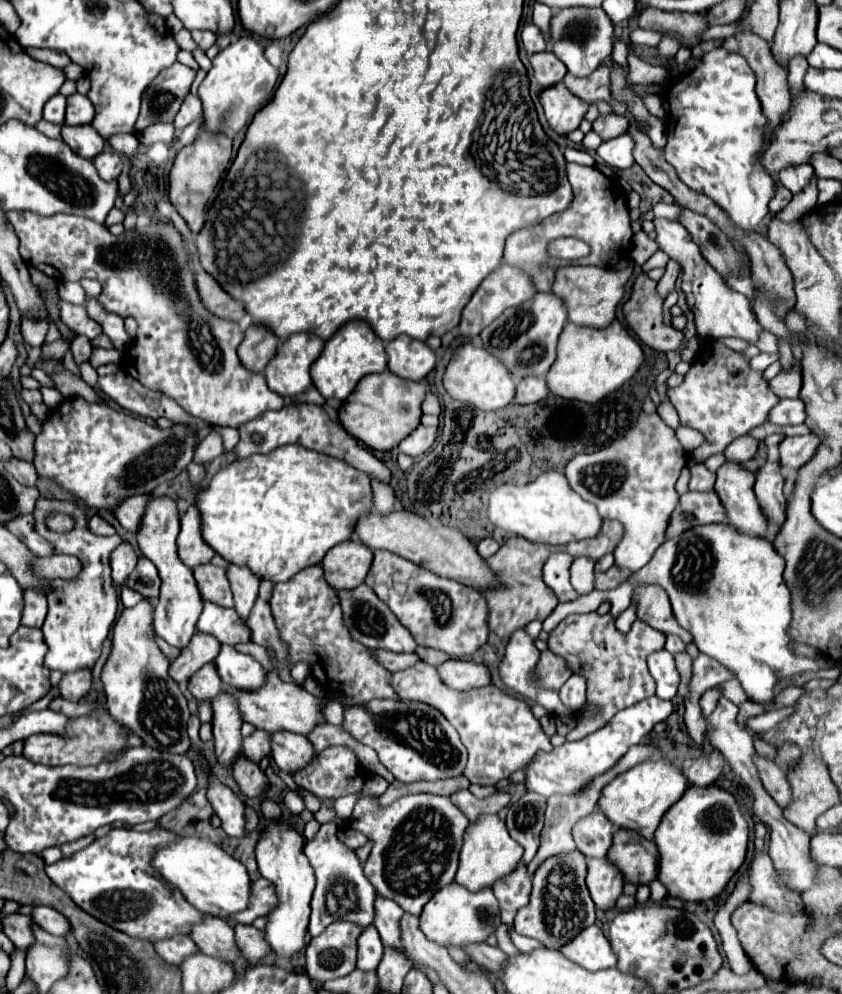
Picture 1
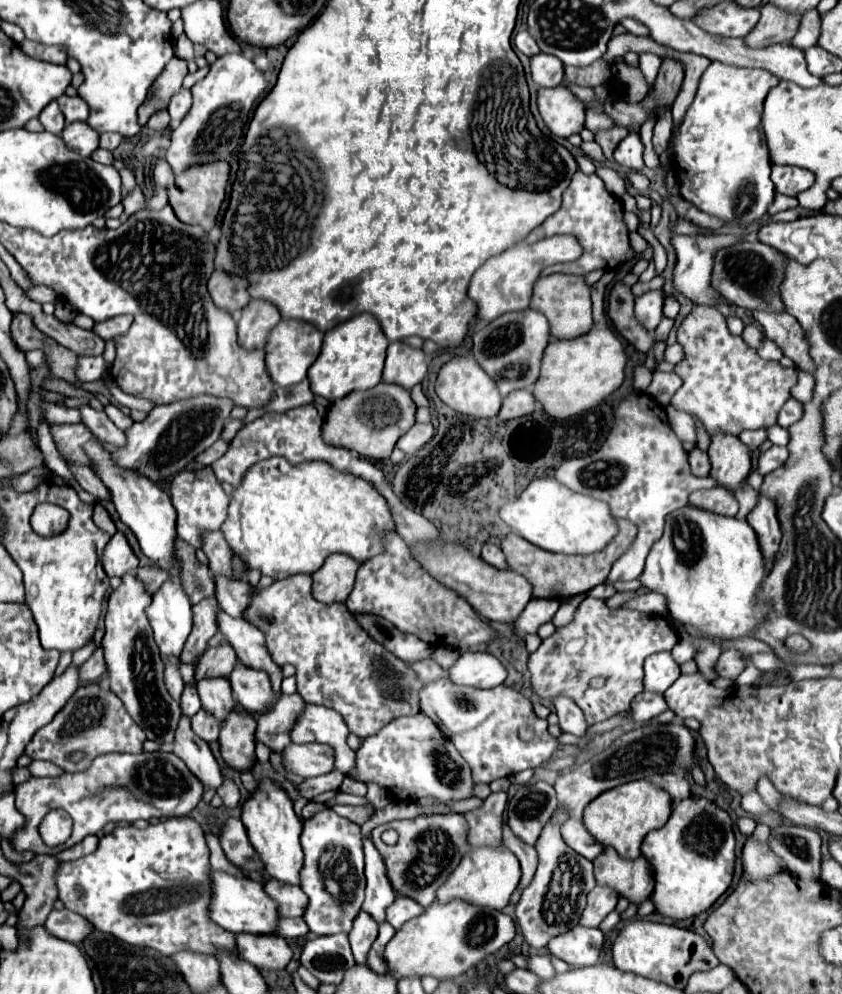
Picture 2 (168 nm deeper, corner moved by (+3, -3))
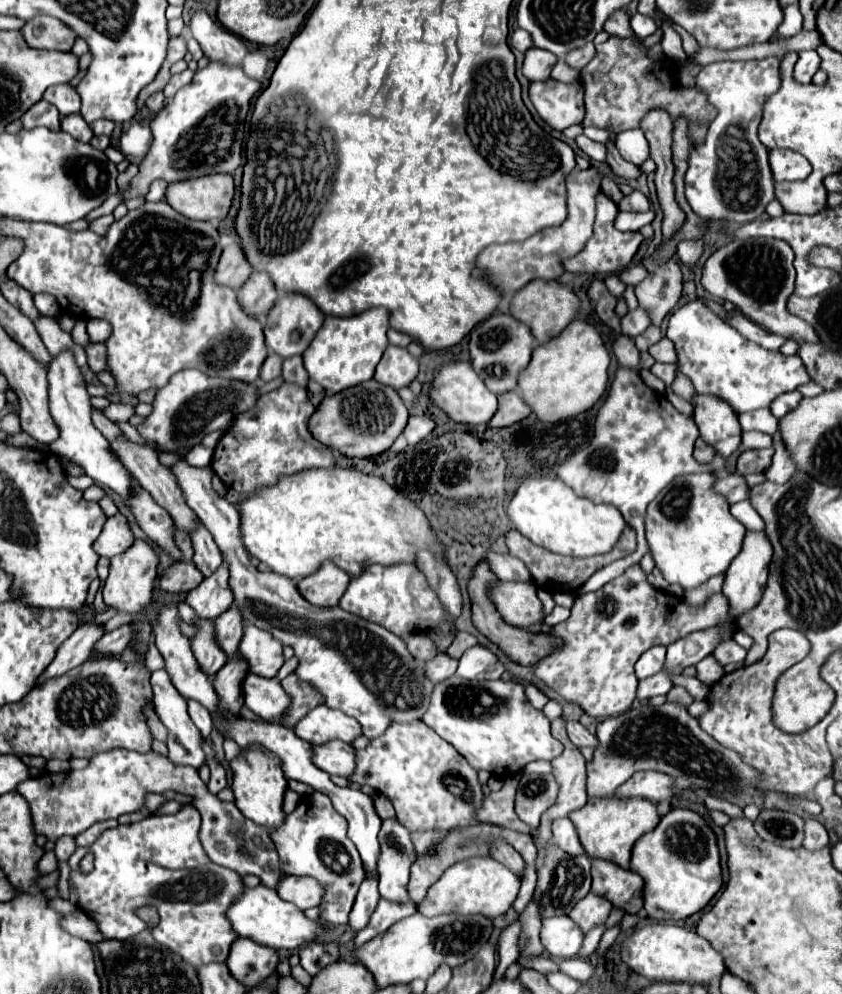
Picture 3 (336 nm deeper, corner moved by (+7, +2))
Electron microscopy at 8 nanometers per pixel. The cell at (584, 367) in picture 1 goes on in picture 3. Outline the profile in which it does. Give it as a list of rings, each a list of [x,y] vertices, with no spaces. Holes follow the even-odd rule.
[[[573,321],[563,335],[535,347],[527,371],[519,375],[519,387],[523,401],[535,411],[539,421],[557,423],[567,417],[575,417],[591,409],[607,389],[611,355],[599,335],[599,331],[587,321]]]

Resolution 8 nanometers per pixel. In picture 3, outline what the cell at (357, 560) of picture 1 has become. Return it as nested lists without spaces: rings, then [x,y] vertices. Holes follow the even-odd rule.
[[[325,561],[319,571],[299,581],[301,595],[319,607],[337,605],[351,581],[351,575],[339,569],[333,561]]]

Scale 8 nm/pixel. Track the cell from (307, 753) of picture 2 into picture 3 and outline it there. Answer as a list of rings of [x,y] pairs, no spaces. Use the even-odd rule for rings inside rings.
[[[329,741],[313,747],[313,763],[329,775],[347,777],[355,769],[355,749],[343,741]]]

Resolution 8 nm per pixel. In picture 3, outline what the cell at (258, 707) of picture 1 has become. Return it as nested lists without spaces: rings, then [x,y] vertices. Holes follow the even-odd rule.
[[[317,705],[313,711],[307,713],[297,725],[295,735],[311,745],[321,745],[331,739],[339,739],[351,743],[361,735],[361,727],[357,719],[351,719],[343,711],[329,709],[327,705]]]

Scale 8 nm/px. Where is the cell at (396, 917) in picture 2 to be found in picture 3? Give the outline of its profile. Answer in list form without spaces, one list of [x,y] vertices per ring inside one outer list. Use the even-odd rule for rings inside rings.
[[[385,819],[379,831],[381,855],[379,867],[379,893],[391,903],[413,903],[407,891],[409,867],[415,861],[415,849],[411,847],[409,831],[395,819]]]

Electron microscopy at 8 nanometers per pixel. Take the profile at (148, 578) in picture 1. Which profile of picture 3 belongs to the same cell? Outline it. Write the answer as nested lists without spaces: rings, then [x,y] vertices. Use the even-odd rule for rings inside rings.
[[[173,563],[159,577],[159,591],[171,595],[185,595],[201,581],[203,575],[199,575],[199,569],[193,563]]]

